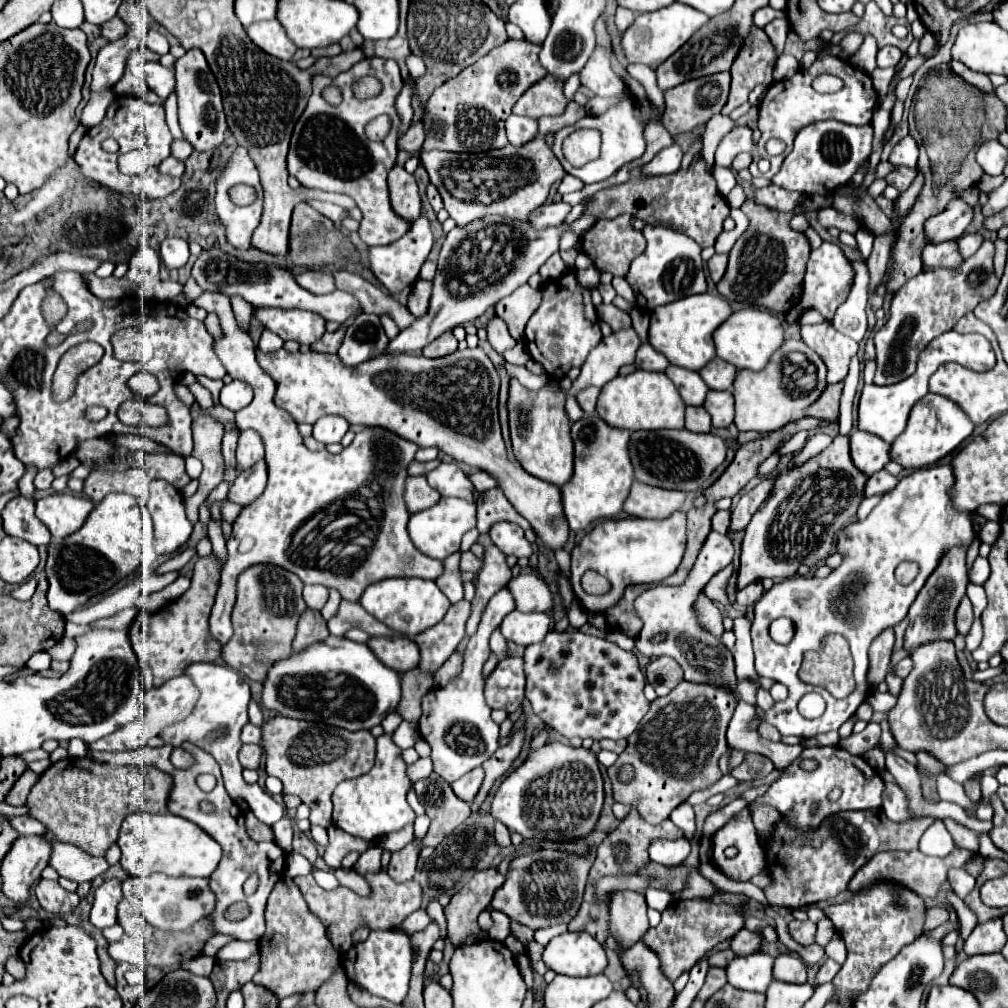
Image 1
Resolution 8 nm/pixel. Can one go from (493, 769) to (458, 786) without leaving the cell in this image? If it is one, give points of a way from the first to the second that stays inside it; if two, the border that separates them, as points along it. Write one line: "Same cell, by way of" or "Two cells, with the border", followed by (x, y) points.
Two cells, with the border (470, 805), (484, 782), (485, 771), (482, 766)

